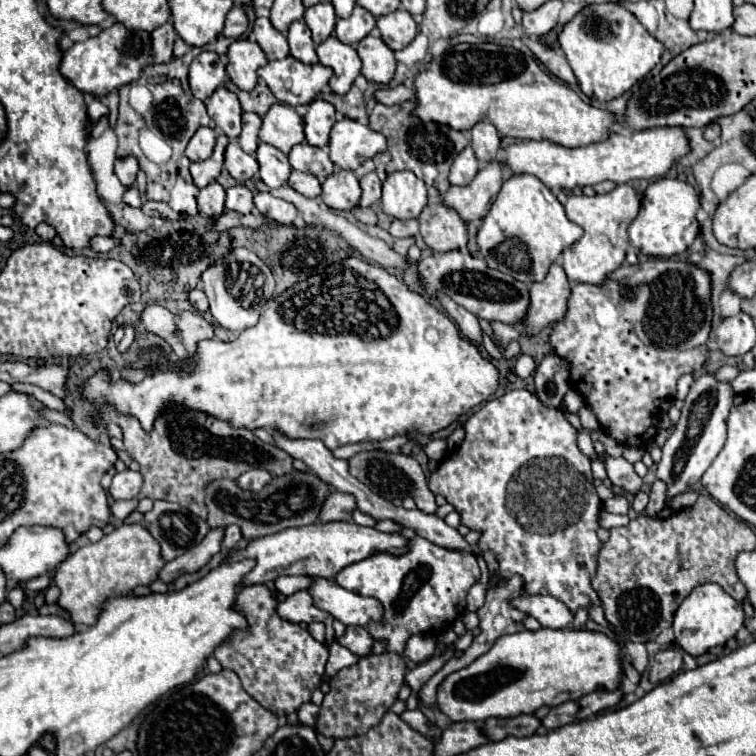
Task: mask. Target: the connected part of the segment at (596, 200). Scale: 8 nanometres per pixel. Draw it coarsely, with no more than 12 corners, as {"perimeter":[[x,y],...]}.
{"perimeter":[[630,183],[570,195],[584,229],[562,251],[572,281],[602,283],[624,261],[640,197]]}

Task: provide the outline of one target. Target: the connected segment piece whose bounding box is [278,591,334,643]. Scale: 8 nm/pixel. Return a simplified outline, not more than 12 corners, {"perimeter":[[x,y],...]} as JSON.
{"perimeter":[[308,591],[278,603],[278,615],[290,623],[320,621],[326,643],[332,641],[332,617],[318,609]]}

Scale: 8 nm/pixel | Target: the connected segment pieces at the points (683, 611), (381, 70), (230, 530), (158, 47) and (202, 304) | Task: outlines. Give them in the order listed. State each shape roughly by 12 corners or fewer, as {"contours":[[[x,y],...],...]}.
{"contours":[[[720,585],[692,589],[674,613],[676,643],[692,657],[744,625]],[[380,35],[358,43],[362,75],[386,85],[396,71],[394,51]],[[236,525],[224,529],[222,549],[232,549],[242,539]],[[166,23],[152,31],[156,63],[172,59],[176,41],[174,25]],[[192,289],[188,301],[198,311],[208,311],[206,293]]]}

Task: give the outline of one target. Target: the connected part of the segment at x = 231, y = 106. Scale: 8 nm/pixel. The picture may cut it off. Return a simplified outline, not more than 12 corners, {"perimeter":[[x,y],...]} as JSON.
{"perimeter":[[218,87],[206,101],[210,119],[228,135],[240,135],[240,101]]}

